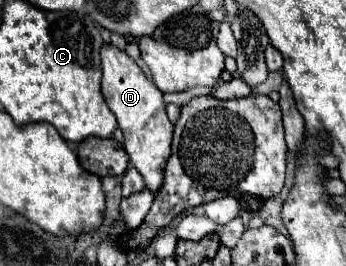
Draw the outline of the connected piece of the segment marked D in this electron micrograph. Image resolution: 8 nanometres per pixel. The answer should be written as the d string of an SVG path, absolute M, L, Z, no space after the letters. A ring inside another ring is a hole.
M105 45L101 53L101 67L103 67L103 97L117 117L117 123L125 135L125 151L131 159L131 165L141 173L145 179L145 187L153 193L159 191L163 185L163 173L167 159L171 157L171 141L173 141L173 123L167 119L163 93L157 89L153 81L149 81L137 63L123 51L113 45Z

